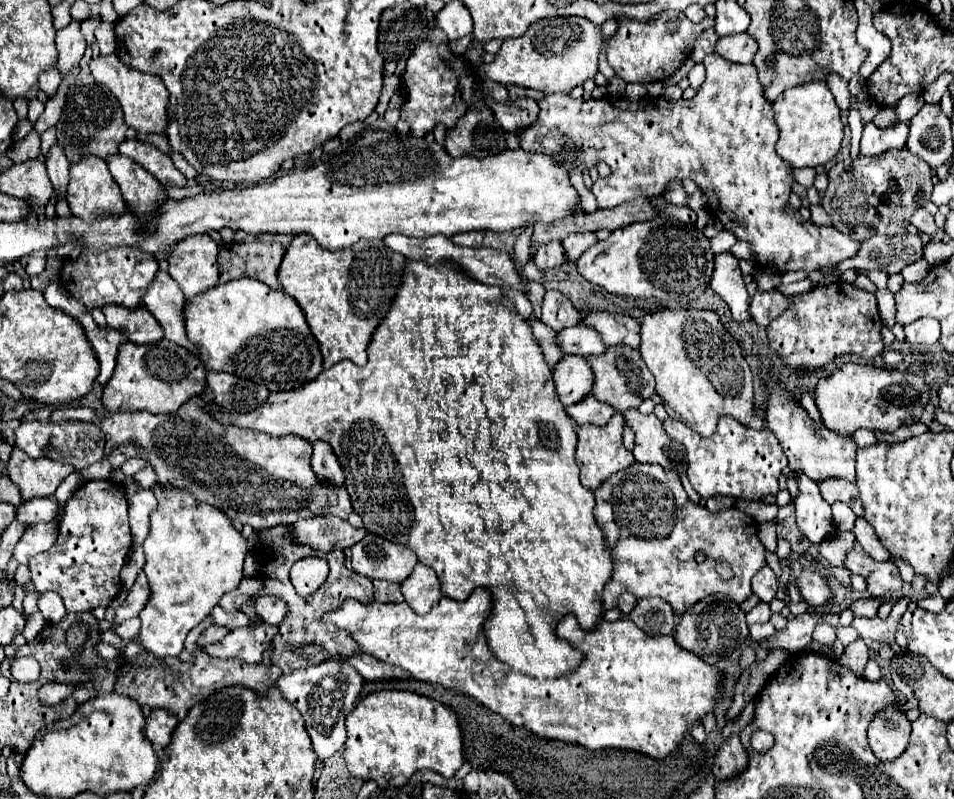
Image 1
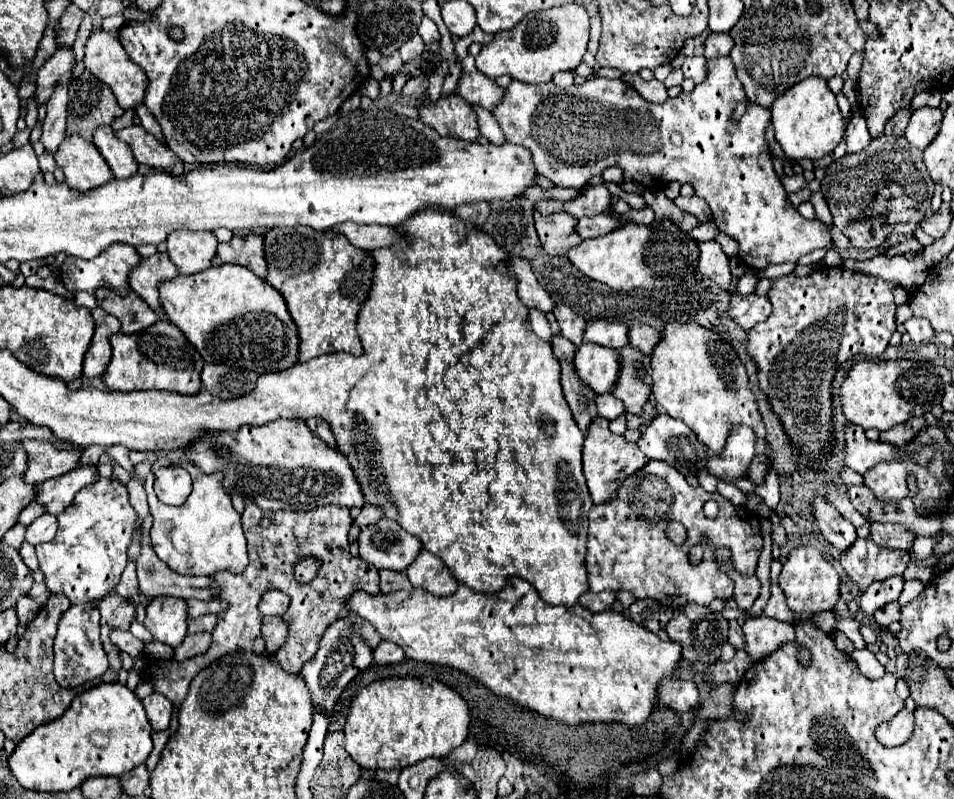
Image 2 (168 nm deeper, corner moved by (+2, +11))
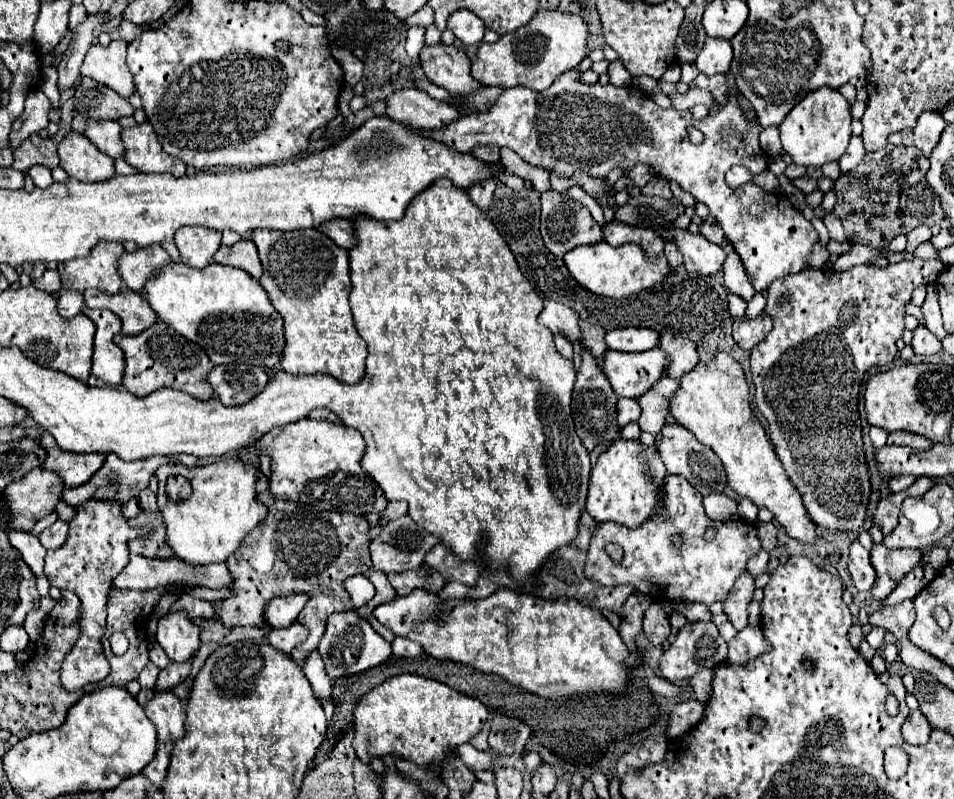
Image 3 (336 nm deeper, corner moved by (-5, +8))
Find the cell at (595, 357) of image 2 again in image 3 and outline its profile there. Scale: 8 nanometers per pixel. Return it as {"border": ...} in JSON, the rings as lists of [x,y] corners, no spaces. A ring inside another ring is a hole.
{"border":[[[653,348],[639,354],[625,354],[607,350],[605,352],[605,376],[615,388],[617,396],[639,398],[665,374],[667,354],[661,348]]]}

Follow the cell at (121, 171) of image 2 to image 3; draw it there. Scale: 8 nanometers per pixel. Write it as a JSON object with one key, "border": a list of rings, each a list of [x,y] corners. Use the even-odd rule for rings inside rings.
{"border":[[[89,120],[85,128],[85,136],[107,156],[121,158],[121,124],[117,120]]]}

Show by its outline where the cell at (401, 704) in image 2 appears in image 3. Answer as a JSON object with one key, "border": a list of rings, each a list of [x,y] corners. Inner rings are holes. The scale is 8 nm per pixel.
{"border":[[[399,674],[365,694],[355,708],[353,748],[359,760],[369,762],[373,756],[395,754],[417,764],[433,764],[445,758],[445,752],[469,742],[489,718],[489,710],[479,698],[461,694],[441,682]]]}

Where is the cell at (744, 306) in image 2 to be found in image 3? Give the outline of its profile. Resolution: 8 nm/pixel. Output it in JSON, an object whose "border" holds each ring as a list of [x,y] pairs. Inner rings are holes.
{"border":[[[761,312],[753,320],[737,318],[733,320],[733,340],[741,350],[751,352],[767,336],[767,332],[771,332],[771,328],[773,328],[773,322],[765,312]]]}

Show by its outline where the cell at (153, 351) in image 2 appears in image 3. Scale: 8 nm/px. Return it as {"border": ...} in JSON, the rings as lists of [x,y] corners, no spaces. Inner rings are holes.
{"border":[[[157,320],[153,326],[149,326],[147,330],[135,336],[117,334],[115,344],[123,350],[127,360],[123,386],[131,394],[147,396],[159,388],[173,388],[173,390],[183,390],[197,400],[213,398],[213,388],[207,382],[207,374],[213,368],[213,362],[209,360],[209,356],[199,344],[189,342],[173,328],[169,328],[165,322]]]}

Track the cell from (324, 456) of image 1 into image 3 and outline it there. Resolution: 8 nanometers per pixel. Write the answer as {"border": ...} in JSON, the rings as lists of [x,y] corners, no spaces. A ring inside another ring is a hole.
{"border":[[[325,408],[311,410],[311,412],[309,412],[309,418],[311,418],[311,420],[327,420],[327,422],[335,422],[335,424],[339,424],[339,418],[337,418],[331,410],[325,410]]]}

